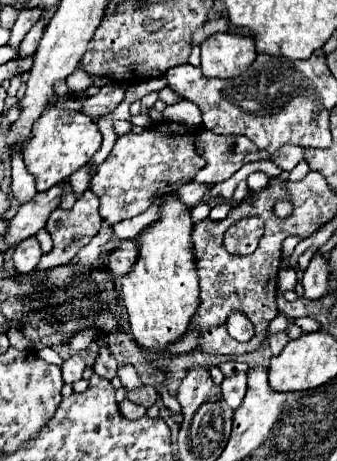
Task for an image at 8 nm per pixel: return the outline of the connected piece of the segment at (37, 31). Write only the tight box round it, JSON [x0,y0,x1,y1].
[18,20,48,58]

